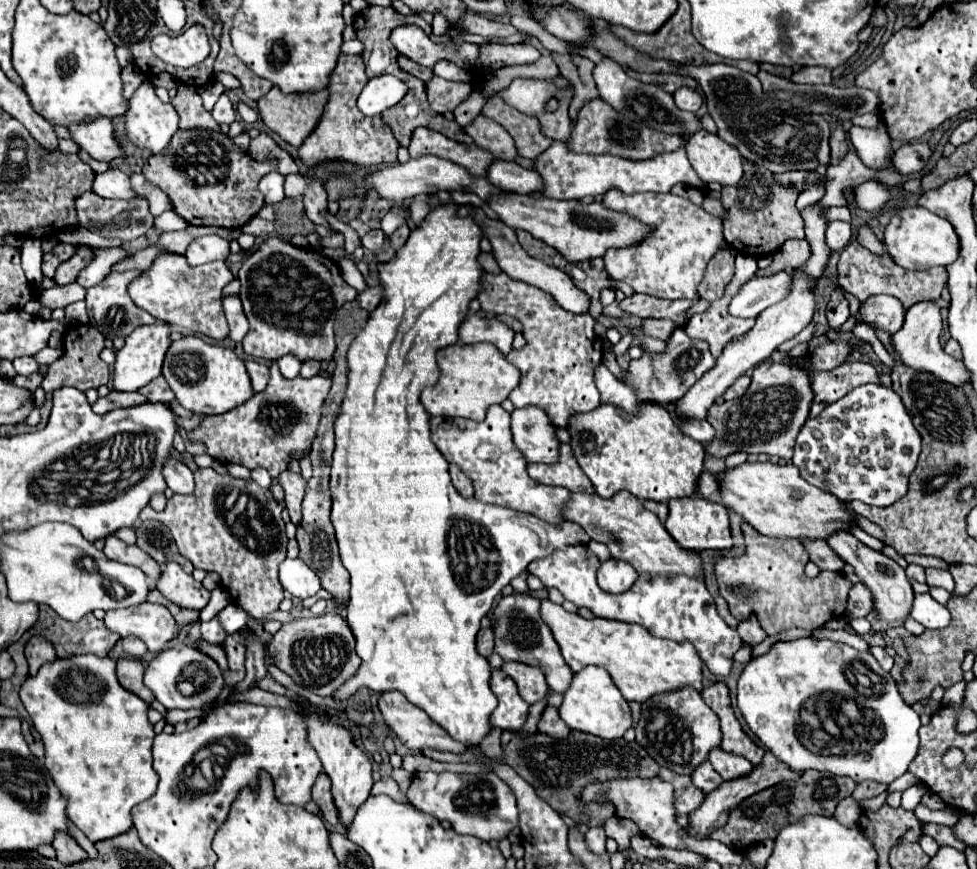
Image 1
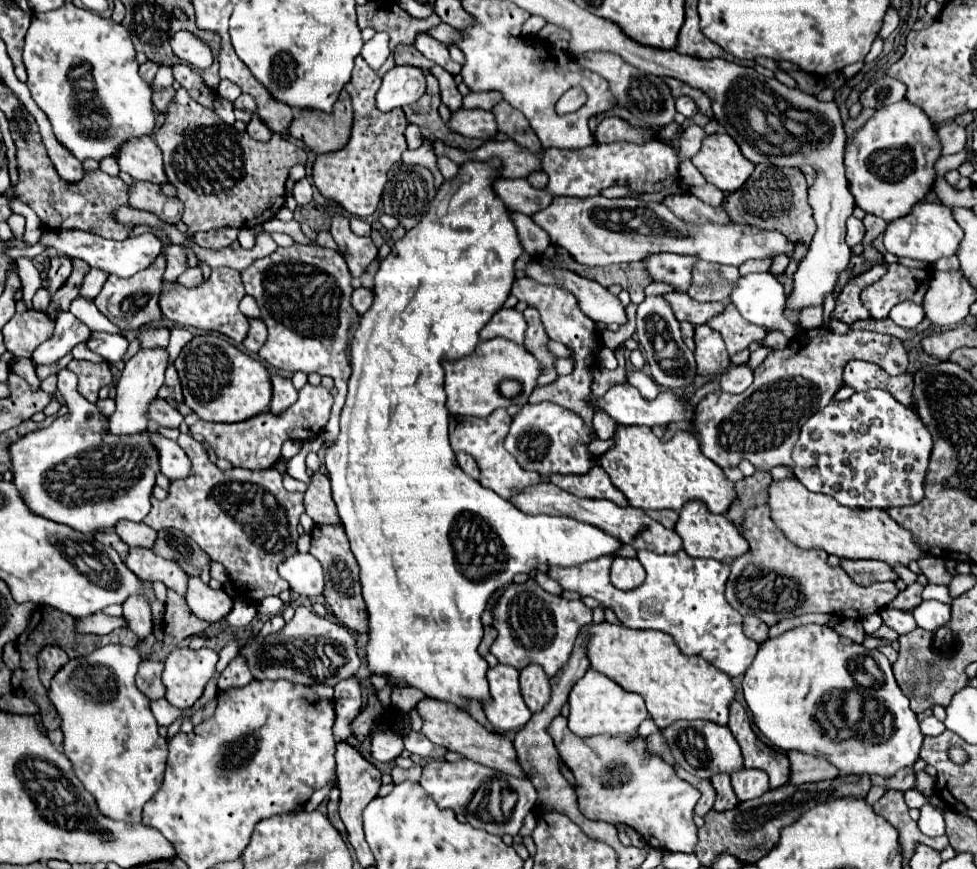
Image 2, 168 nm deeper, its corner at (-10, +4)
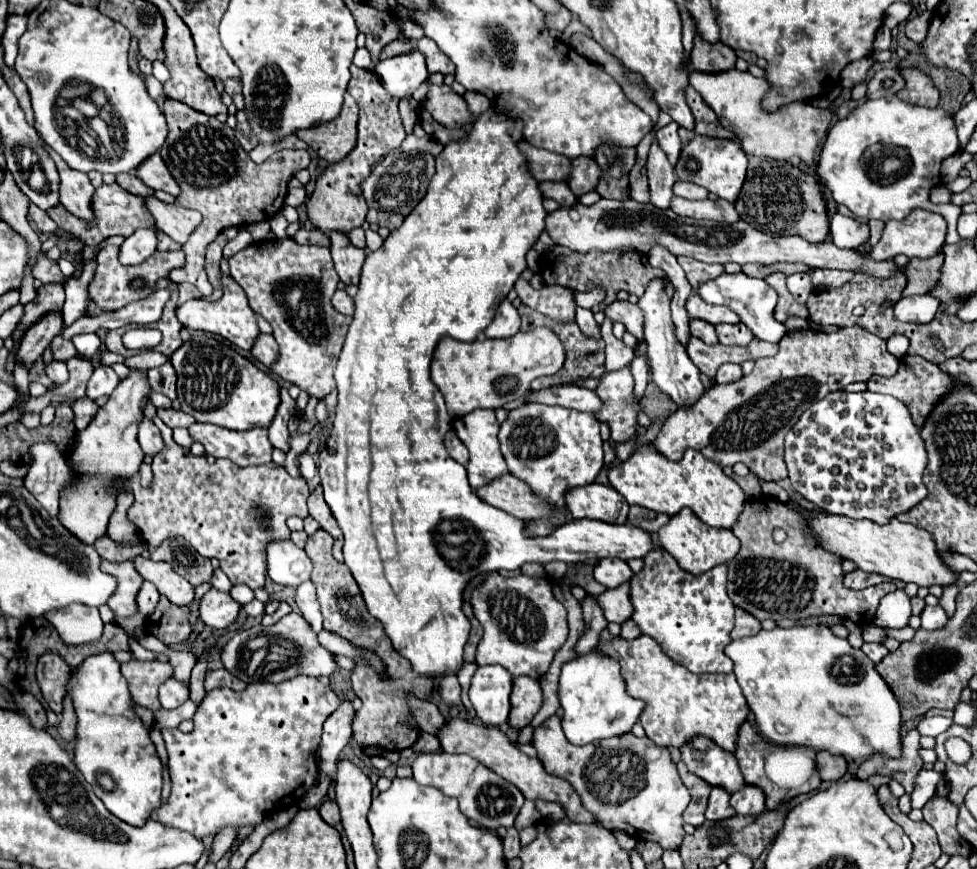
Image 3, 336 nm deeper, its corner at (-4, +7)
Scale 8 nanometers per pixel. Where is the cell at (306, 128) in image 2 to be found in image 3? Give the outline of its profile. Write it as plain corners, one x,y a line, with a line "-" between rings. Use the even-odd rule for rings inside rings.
345,94
341,114
329,122
317,124
307,130
297,130
297,138
307,142
315,152
327,162
343,160
351,148
355,146
357,138
357,102

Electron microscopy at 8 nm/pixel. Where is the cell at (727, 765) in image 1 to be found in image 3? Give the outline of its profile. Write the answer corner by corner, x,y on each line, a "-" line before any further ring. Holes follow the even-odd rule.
745,784
737,794
731,794
731,806
737,814
761,814
765,810
765,794
759,786

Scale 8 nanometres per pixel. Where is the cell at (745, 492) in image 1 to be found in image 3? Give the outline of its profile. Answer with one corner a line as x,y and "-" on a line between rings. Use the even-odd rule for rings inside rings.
791,500
785,502
785,506
793,508
793,512
801,514
805,522
805,534
809,534
819,546
825,550
847,558
857,564
857,568
865,572
877,572
887,578
899,578
903,582
915,582
917,586
931,586
931,584
951,584
957,580
957,574
953,574
939,558
935,550
933,536
925,530
919,530
911,524
903,524
897,518
891,518
887,524
877,524
869,520
853,520
837,514
825,514
825,510
807,510
801,506
795,506

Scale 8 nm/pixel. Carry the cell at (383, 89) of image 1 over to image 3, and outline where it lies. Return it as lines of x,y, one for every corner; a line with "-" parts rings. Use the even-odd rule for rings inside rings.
413,50
411,54
401,54
389,60
381,60
375,66
375,74
381,78
385,90
399,100
411,96
429,76
425,58
417,50

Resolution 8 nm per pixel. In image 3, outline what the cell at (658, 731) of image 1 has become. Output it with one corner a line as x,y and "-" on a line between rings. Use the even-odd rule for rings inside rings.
693,738
693,742
681,746
681,760
691,774
703,778
711,786
723,786
729,794
739,790
745,782
735,754
721,750
721,746
707,738

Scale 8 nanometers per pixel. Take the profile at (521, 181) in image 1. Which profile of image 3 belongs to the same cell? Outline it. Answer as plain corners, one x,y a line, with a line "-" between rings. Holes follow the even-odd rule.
539,182
539,190
545,198
553,198
563,206
573,206
577,200
565,182

